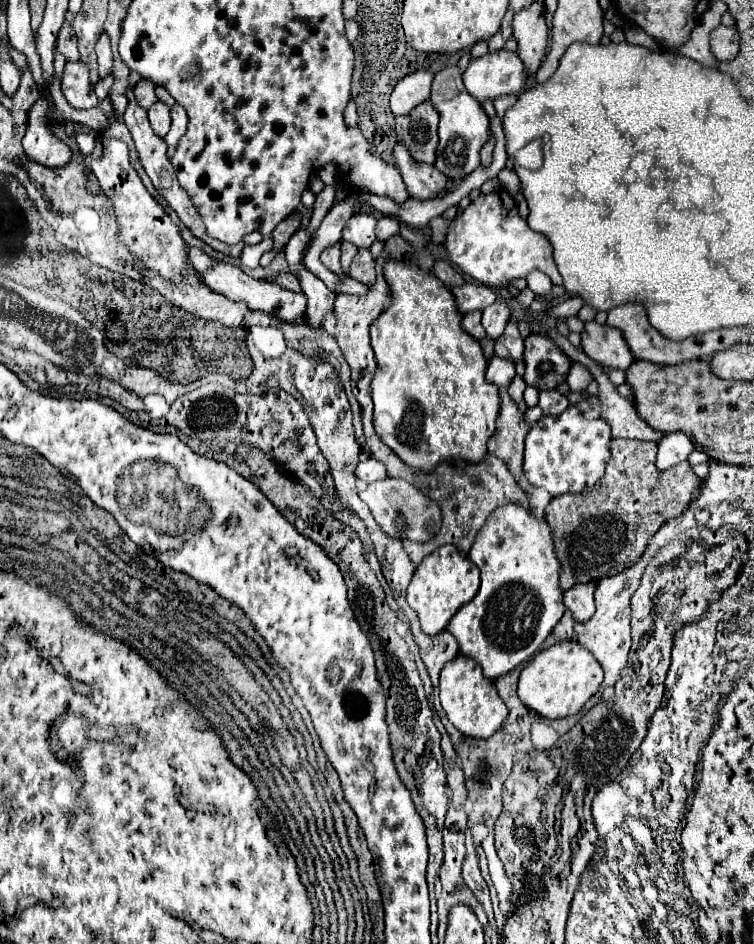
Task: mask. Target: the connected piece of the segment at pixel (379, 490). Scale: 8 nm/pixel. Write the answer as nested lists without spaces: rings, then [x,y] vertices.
[[[386,478],[376,484],[368,484],[366,488],[360,490],[360,498],[362,498],[362,502],[368,504],[374,520],[380,524],[380,528],[388,536],[396,536],[400,540],[408,538],[412,542],[422,544],[422,542],[432,540],[432,536],[436,536],[436,532],[440,530],[440,524],[442,524],[440,506],[436,502],[428,500],[428,496],[418,492],[418,488],[408,484],[406,480]]]

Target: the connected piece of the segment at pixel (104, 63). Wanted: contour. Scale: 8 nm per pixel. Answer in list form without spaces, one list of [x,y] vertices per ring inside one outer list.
[[[102,32],[96,42],[96,56],[98,56],[98,74],[100,78],[106,78],[112,68],[112,52],[110,52],[110,40],[106,32]]]

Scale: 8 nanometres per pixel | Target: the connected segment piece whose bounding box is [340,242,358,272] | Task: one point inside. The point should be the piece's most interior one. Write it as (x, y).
(348, 251)

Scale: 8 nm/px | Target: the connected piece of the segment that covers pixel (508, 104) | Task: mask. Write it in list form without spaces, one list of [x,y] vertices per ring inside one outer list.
[[[508,94],[508,96],[496,98],[496,100],[494,100],[496,114],[498,114],[498,116],[504,116],[504,112],[506,112],[508,108],[512,108],[512,104],[516,104],[516,100],[518,100],[518,96],[516,96],[516,94]]]

